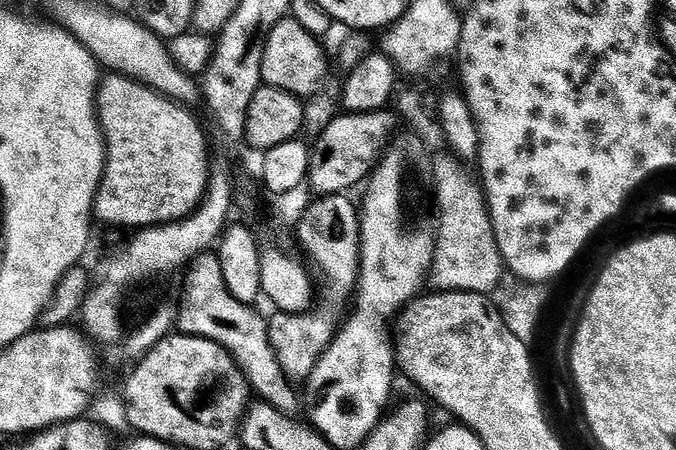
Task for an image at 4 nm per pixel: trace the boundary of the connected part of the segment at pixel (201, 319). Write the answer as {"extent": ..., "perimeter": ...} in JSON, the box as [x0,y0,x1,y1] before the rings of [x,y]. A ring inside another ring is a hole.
{"extent":[178,254,294,410],"perimeter":[[[205,254],[196,257],[187,273],[186,291],[178,308],[179,331],[186,336],[204,336],[222,345],[236,360],[236,365],[244,373],[244,379],[248,381],[251,391],[260,398],[270,397],[272,404],[284,410],[292,400],[288,391],[294,388],[294,384],[289,380],[288,373],[272,348],[265,317],[260,317],[256,310],[253,305],[238,302],[238,298],[230,294],[226,278],[222,278],[219,255]],[[271,392],[276,393],[270,396]]]}

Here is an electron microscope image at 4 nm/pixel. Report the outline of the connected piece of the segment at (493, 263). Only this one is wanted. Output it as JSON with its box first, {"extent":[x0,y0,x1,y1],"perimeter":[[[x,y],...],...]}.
{"extent":[421,168,505,292],"perimeter":[[[452,168],[446,169],[444,176],[436,180],[436,204],[440,207],[440,228],[435,229],[436,253],[432,259],[432,265],[428,273],[421,276],[425,289],[462,292],[489,290],[488,288],[494,287],[499,282],[500,275],[505,275],[504,259],[500,257],[498,242],[492,233],[492,220],[488,216],[488,205],[481,189],[475,183],[473,184],[463,184],[459,174]]]}

